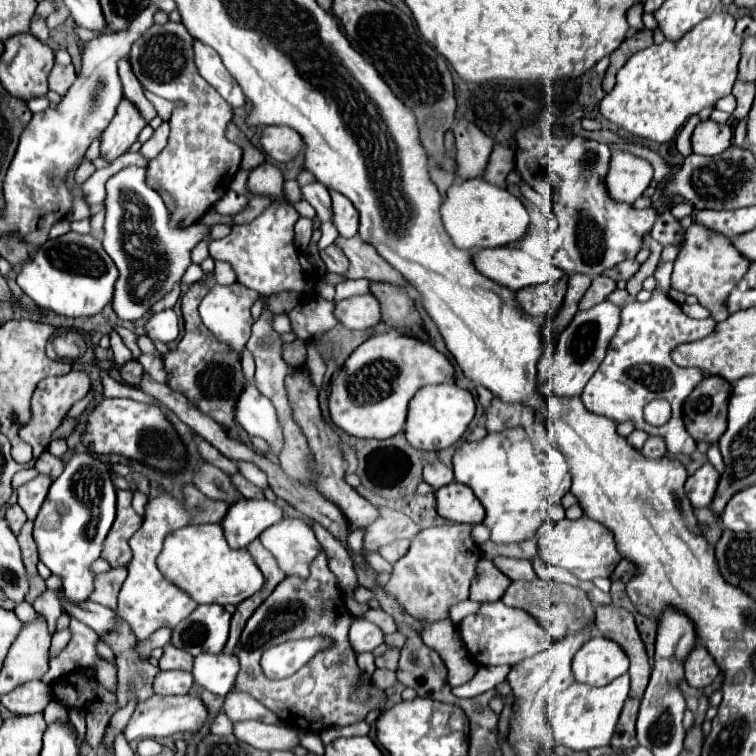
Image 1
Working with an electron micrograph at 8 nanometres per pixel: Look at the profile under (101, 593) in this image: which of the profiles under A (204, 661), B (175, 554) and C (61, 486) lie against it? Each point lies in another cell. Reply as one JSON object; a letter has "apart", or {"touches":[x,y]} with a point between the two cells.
{"A":"apart","B":"apart","C":{"touches":[94,586]}}

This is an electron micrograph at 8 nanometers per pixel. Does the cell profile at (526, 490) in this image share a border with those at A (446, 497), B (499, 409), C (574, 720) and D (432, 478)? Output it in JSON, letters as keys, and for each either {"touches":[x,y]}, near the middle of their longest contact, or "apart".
{"A":{"touches":[475,495]},"B":{"touches":[507,428]},"C":"apart","D":{"touches":[453,470]}}

